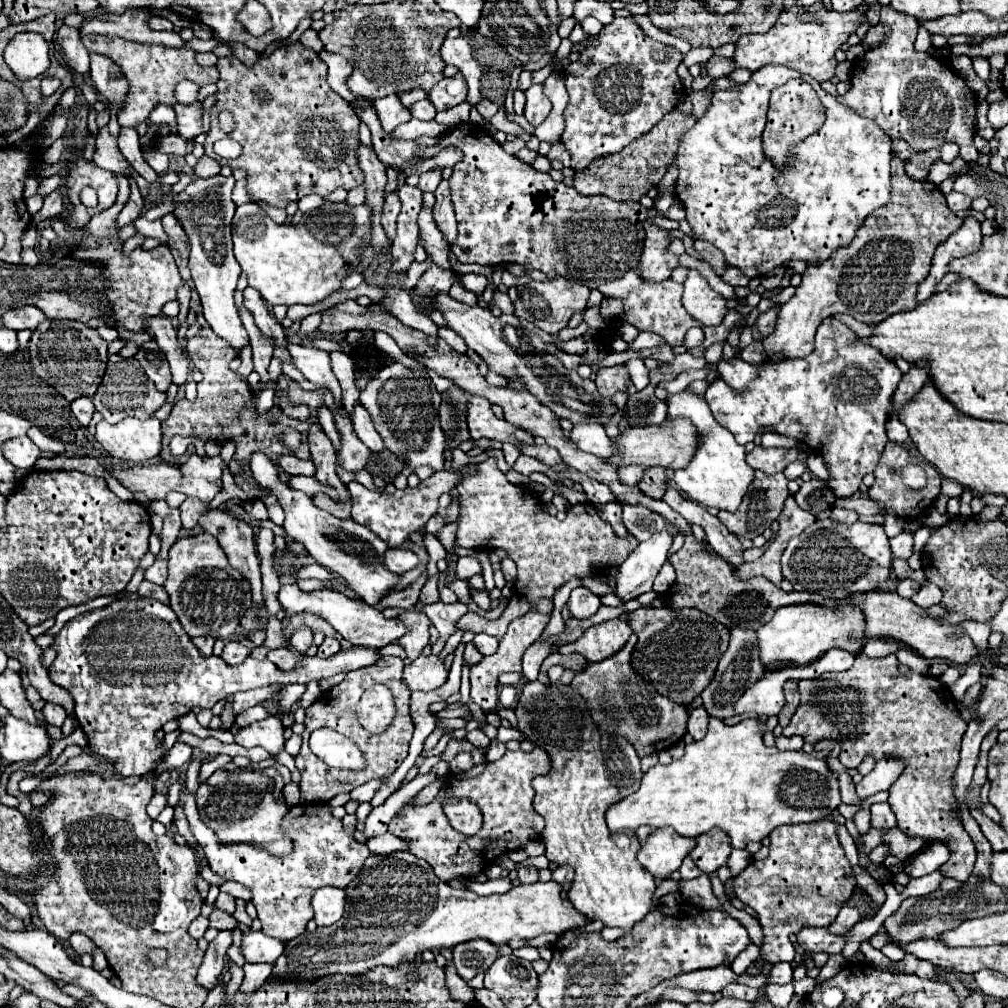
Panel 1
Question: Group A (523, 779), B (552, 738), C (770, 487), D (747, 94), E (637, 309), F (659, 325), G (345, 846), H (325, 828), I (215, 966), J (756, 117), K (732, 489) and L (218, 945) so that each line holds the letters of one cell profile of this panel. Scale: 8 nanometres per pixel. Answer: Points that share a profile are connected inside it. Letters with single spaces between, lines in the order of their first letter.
A
B
C
D J
E F
G H
I L
K

